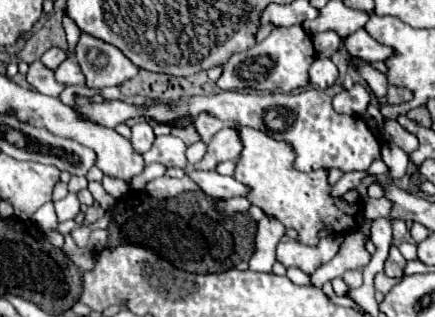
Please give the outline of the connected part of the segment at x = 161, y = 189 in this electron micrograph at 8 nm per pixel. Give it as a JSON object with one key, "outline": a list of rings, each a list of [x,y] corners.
{"outline":[[[186,175],[182,179],[174,179],[174,177],[158,177],[154,181],[150,181],[146,185],[146,193],[154,199],[172,199],[176,197],[178,193],[184,193],[184,191],[196,191],[198,185],[188,179]]]}

